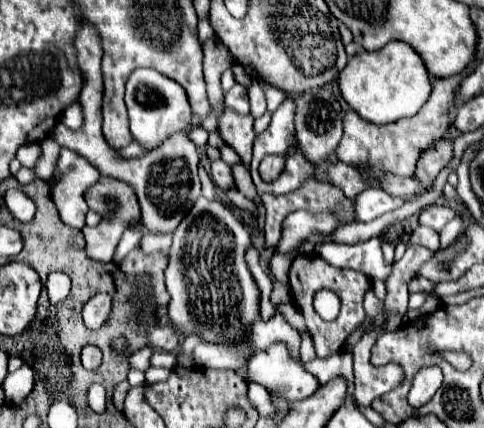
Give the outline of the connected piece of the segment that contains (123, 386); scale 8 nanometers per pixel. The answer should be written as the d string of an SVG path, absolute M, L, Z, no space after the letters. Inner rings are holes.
M121 382L121 384L115 386L113 396L111 396L111 402L113 402L113 406L115 406L117 410L121 410L123 400L125 400L125 396L127 396L127 390L129 390L129 384L127 384L127 382Z

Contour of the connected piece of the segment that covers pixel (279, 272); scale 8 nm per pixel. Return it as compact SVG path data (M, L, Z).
M295 252L295 254L275 254L273 258L271 258L271 274L273 274L273 278L275 280L279 280L279 282L289 282L287 280L287 274L289 274L289 266L291 266L291 260L297 256L299 252Z

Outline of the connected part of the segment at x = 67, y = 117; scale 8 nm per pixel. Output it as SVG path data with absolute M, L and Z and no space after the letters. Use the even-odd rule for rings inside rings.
M75 100L73 104L69 104L63 114L61 114L61 122L69 128L69 130L79 130L81 122L83 122L83 114L81 114L81 102Z

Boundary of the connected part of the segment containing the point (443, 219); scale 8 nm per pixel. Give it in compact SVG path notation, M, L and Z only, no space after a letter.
M433 204L429 208L425 208L419 216L419 224L423 226L429 226L433 230L441 230L451 218L455 216L455 212L449 208L449 206L443 206L443 204Z

